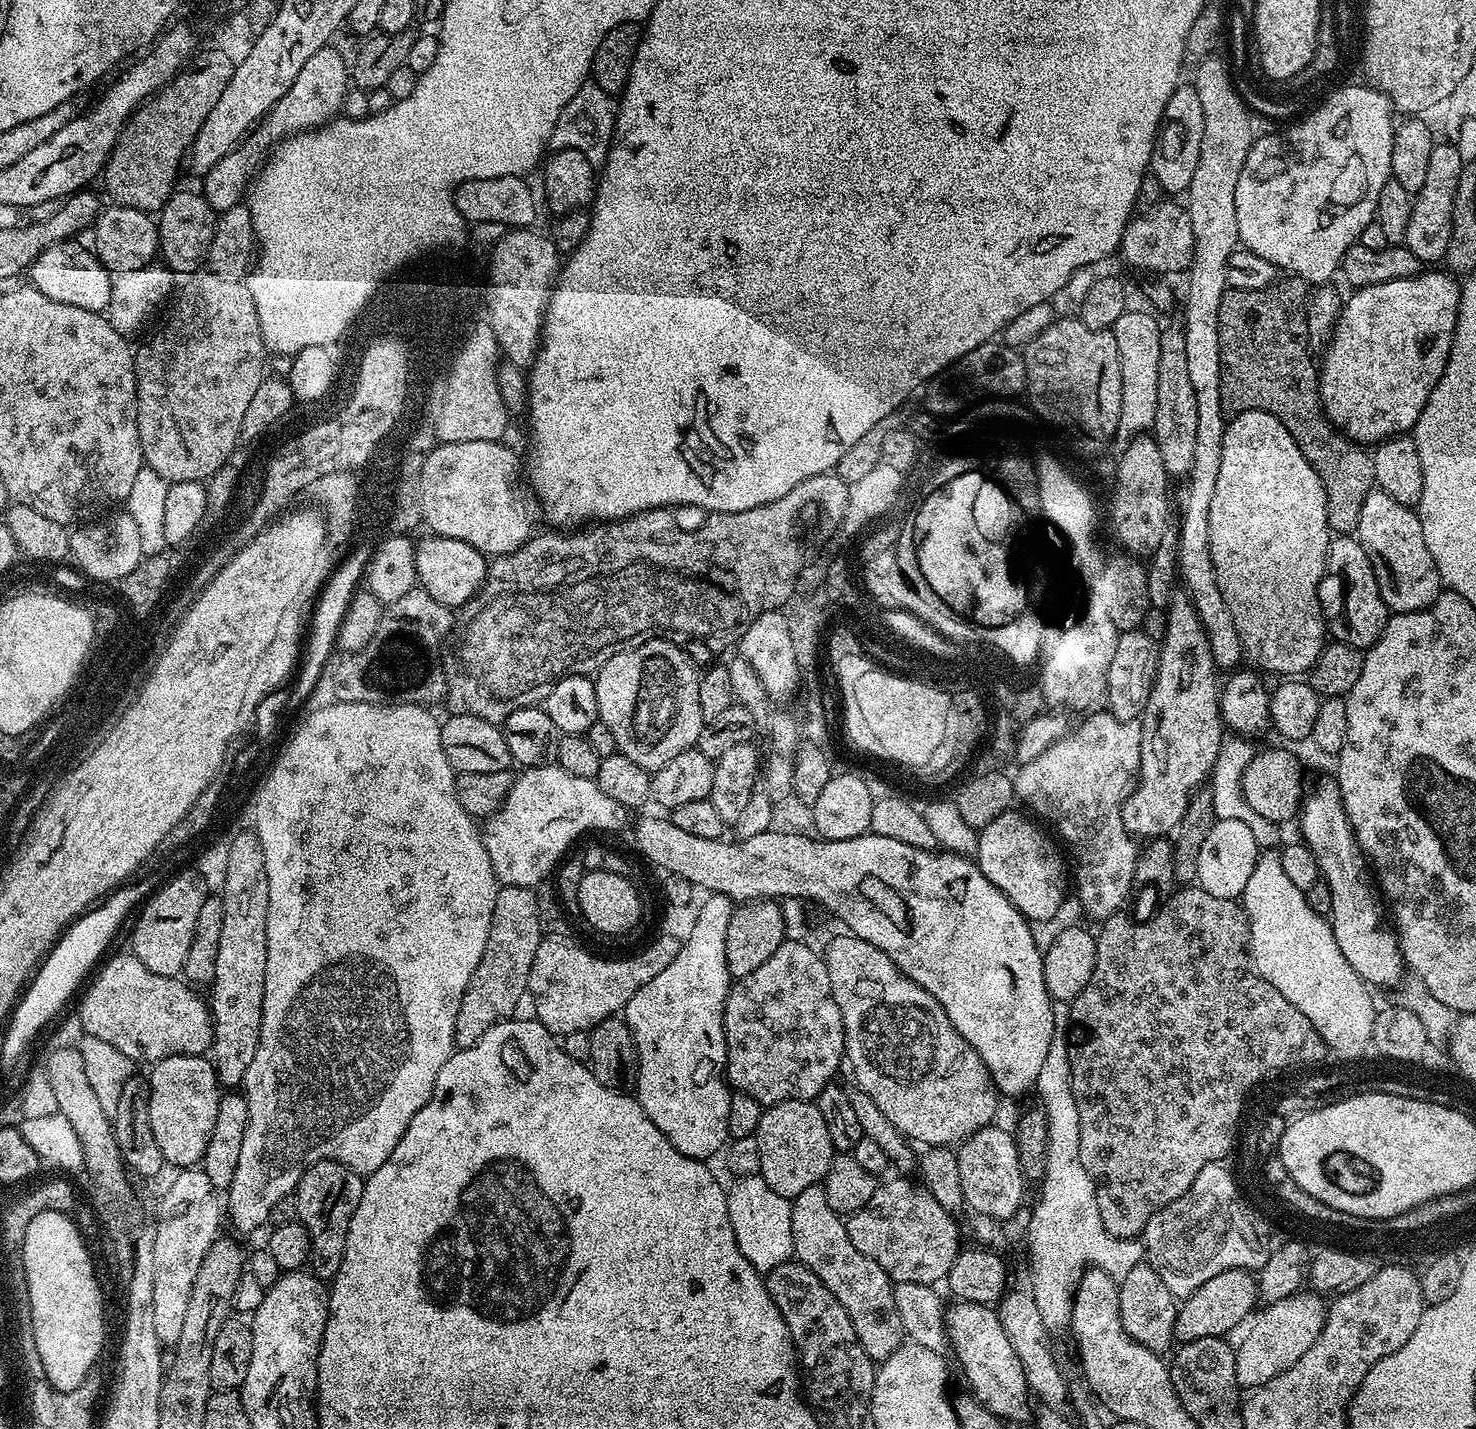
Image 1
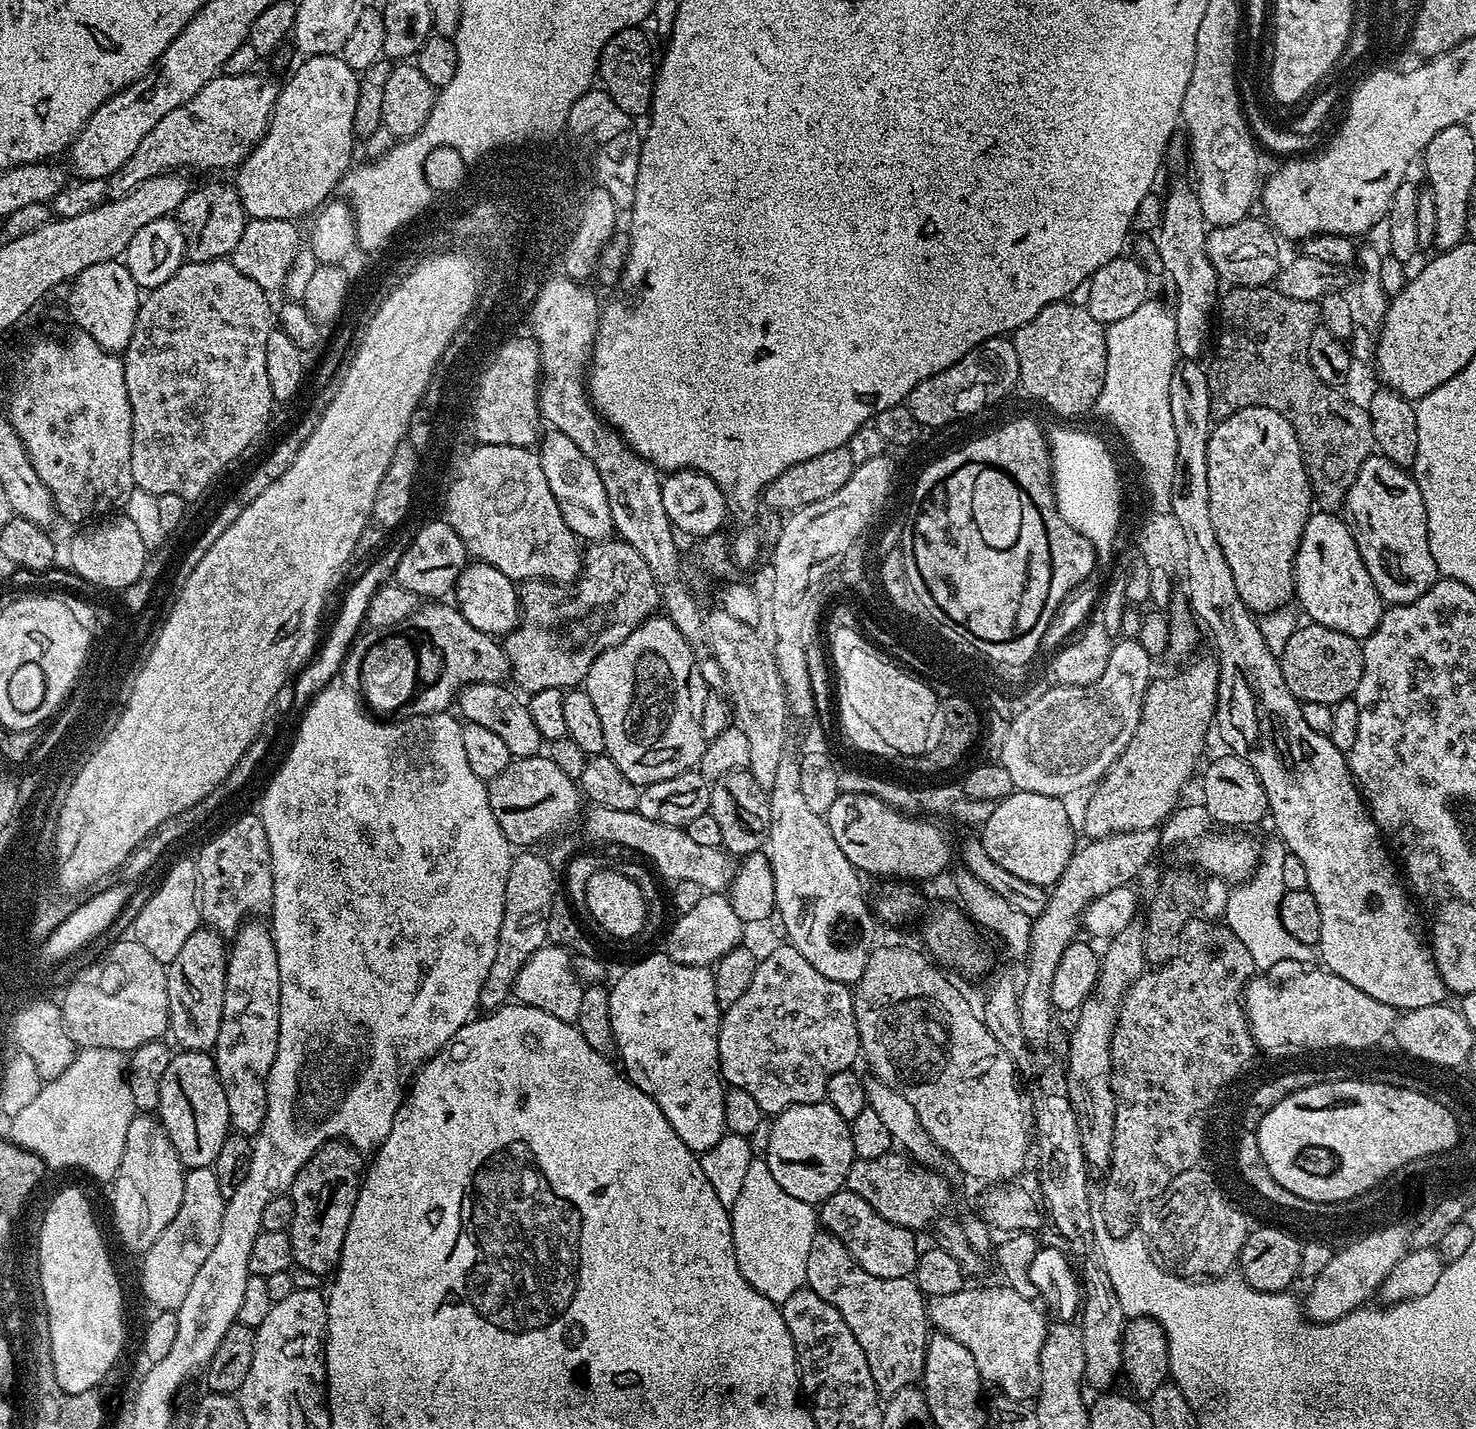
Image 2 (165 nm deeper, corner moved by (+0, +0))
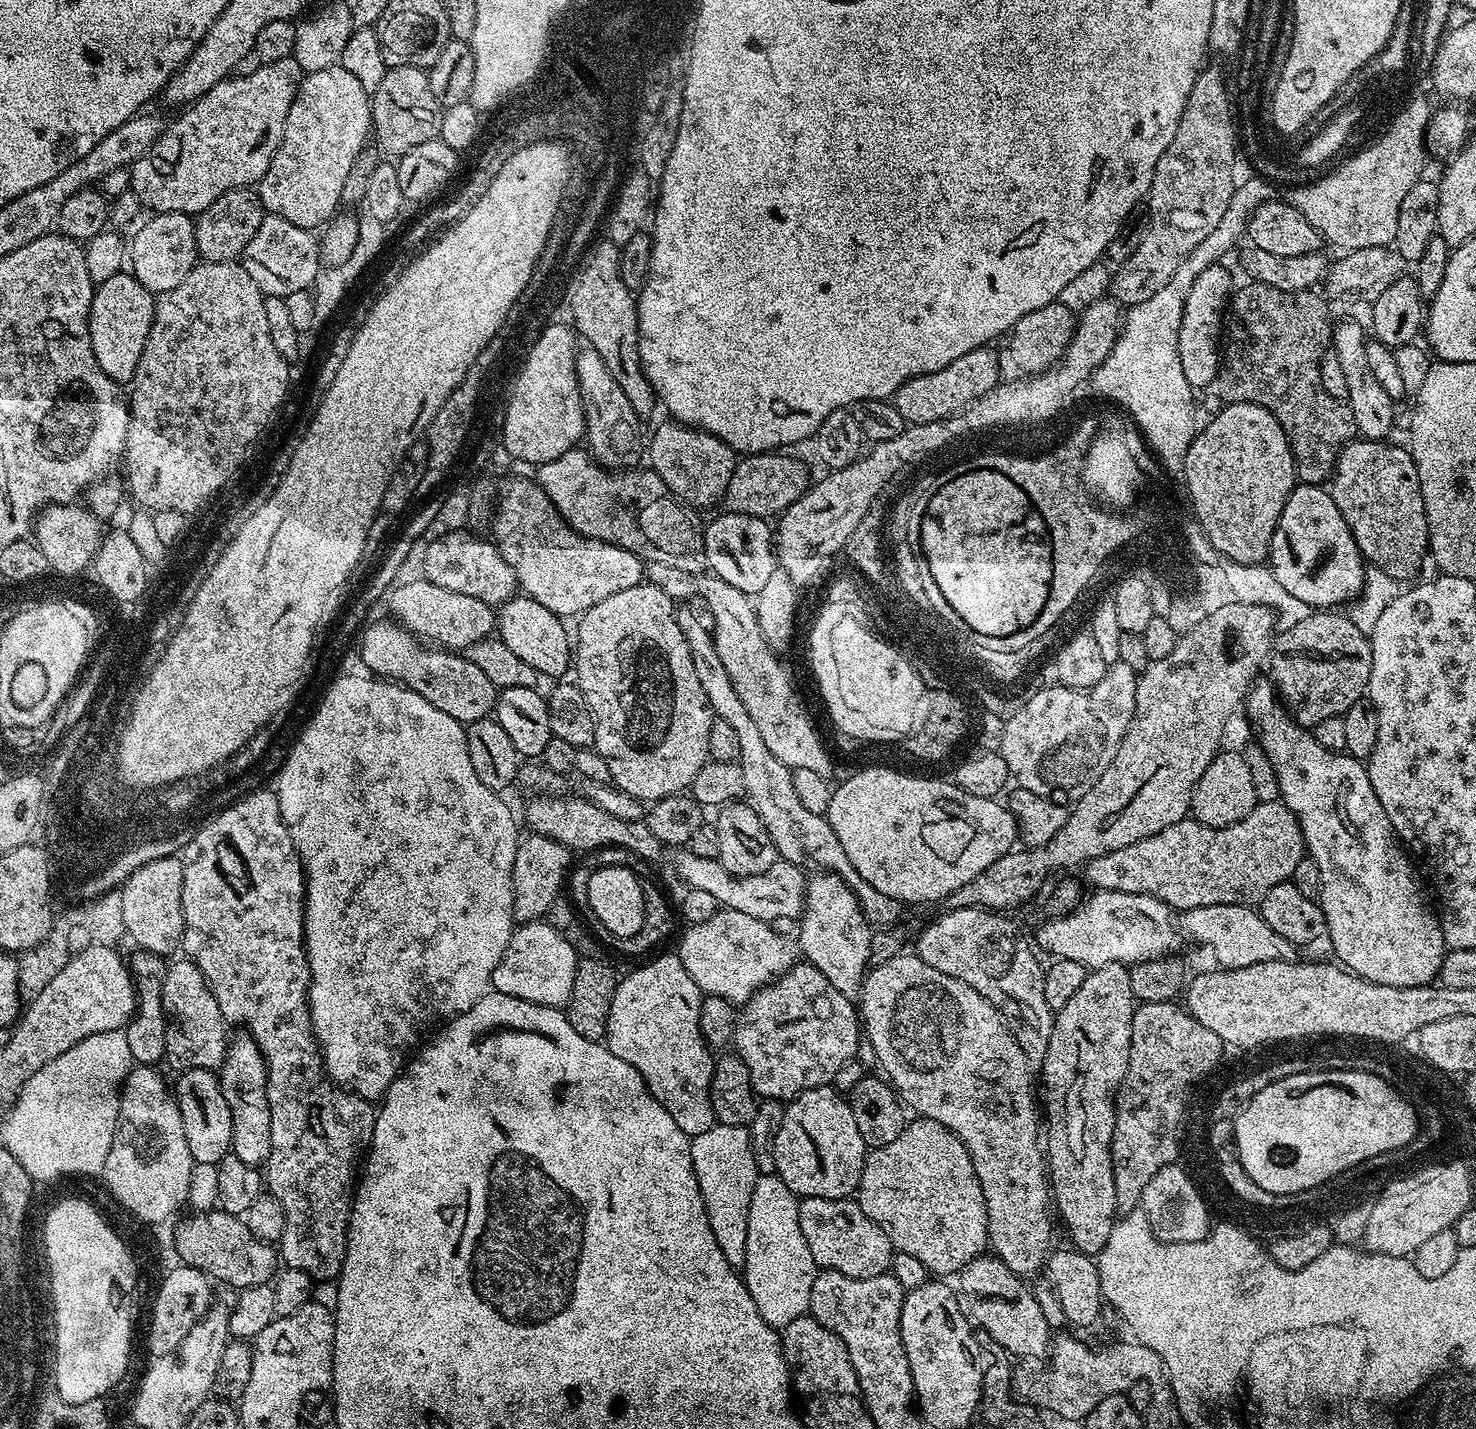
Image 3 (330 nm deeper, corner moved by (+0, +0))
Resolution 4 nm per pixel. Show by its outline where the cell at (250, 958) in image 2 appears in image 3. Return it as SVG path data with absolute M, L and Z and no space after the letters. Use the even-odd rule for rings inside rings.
M247 1034L233 1039L228 1046L228 1052L224 1055L224 1061L218 1069L218 1079L222 1098L226 1098L226 1106L230 1106L230 1118L232 1119L232 1146L231 1155L242 1158L242 1162L257 1166L267 1165L270 1158L270 1106L268 1105L268 1071L264 1065L264 1056L260 1053L260 1047L252 1041Z

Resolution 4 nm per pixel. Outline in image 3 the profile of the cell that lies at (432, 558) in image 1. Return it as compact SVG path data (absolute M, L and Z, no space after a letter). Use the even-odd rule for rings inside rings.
M517 594L506 603L499 605L498 615L495 617L495 627L498 629L498 639L506 642L506 646L510 646L510 650L514 650L514 654L518 654L518 658L522 658L522 662L526 662L526 666L530 666L541 677L556 676L552 678L560 678L564 671L569 671L570 665L574 660L574 648L570 643L570 632L564 629L565 621L561 617L554 615L550 610L546 610L546 606L542 606L538 602L534 602L530 597L523 594Z

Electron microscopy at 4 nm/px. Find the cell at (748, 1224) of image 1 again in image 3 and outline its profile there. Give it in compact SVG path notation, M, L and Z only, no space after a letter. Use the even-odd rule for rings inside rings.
M759 1175L751 1194L750 1213L747 1219L746 1262L742 1269L742 1279L758 1307L763 1320L772 1328L782 1330L794 1319L807 1315L810 1310L810 1293L813 1289L817 1266L810 1246L802 1235L798 1221L799 1199L777 1175Z

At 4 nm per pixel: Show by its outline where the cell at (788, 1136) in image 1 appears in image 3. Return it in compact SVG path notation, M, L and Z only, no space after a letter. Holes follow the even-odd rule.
M825 1086L806 1090L796 1099L787 1101L782 1126L778 1126L776 1136L772 1139L772 1161L776 1167L776 1175L795 1197L849 1199L860 1186L865 1155L866 1146L862 1142L862 1134L858 1134L858 1122L854 1122L854 1114L847 1099L835 1088Z

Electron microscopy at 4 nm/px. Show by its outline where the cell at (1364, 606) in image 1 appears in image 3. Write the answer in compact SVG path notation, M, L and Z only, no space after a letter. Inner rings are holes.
M1297 483L1293 488L1272 535L1267 563L1282 587L1313 610L1332 610L1340 606L1336 604L1347 605L1364 584L1366 561L1331 491L1318 484Z

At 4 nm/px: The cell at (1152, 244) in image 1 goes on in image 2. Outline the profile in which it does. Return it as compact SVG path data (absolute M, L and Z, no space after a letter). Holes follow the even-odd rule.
M1249 216L1236 223L1215 225L1207 231L1207 257L1219 279L1233 287L1267 287L1275 281L1282 267L1282 259L1280 260L1278 252L1279 239L1272 226L1265 219L1258 218Z

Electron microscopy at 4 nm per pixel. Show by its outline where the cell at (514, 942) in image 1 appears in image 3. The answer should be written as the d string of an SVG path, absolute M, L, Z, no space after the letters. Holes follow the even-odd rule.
M528 834L521 839L514 854L512 871L512 918L520 924L531 924L545 919L550 906L561 895L564 875L568 872L568 863L574 859L573 853L558 842L545 836Z

